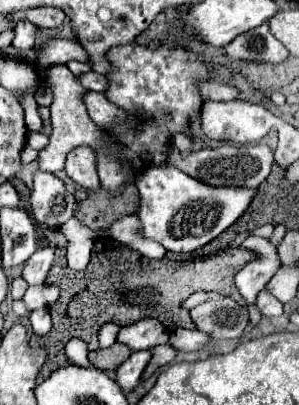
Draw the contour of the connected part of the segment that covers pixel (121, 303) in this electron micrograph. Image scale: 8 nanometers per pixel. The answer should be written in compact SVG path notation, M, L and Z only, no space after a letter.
M56 229L48 233L48 241L50 245L56 245L56 259L46 277L46 283L54 283L60 287L60 299L48 307L54 323L52 331L44 341L38 343L38 347L44 347L48 351L44 363L46 377L48 373L52 373L52 369L68 365L68 359L64 355L64 343L68 339L80 337L90 345L88 349L98 349L98 331L108 321L130 325L134 321L152 317L158 319L168 331L176 331L178 327L196 327L190 315L182 315L182 301L186 301L196 291L216 291L224 297L236 299L240 305L246 305L232 279L238 269L254 259L254 255L242 247L230 249L226 251L226 255L212 255L180 263L170 259L154 261L140 253L132 253L124 245L114 247L114 241L96 239L90 265L84 271L72 271L66 265L66 237Z

